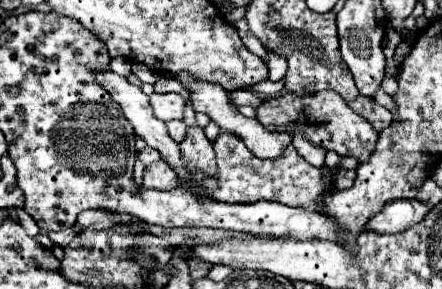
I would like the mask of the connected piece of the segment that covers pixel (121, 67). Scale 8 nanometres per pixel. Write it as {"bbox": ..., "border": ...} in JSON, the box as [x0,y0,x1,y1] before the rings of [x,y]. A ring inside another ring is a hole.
{"bbox":[109,57,132,77],"border":[[[123,57],[110,58],[109,65],[115,73],[124,77],[127,77],[132,72],[132,64]]]}

